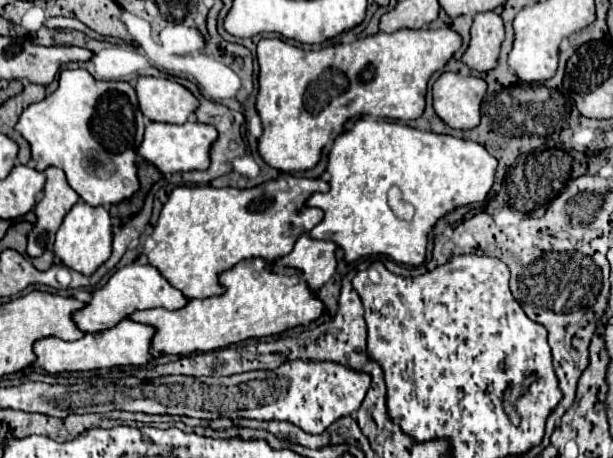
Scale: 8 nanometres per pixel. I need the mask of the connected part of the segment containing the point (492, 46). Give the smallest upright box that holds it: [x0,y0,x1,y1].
[462,11,504,71]

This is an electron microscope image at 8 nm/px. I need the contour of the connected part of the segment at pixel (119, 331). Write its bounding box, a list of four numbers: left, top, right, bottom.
[34,319,152,373]

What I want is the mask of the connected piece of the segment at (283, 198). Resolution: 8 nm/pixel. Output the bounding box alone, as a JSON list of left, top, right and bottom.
[146,173,328,299]

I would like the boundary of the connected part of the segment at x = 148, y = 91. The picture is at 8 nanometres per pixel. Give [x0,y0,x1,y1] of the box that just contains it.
[136,77,200,125]

